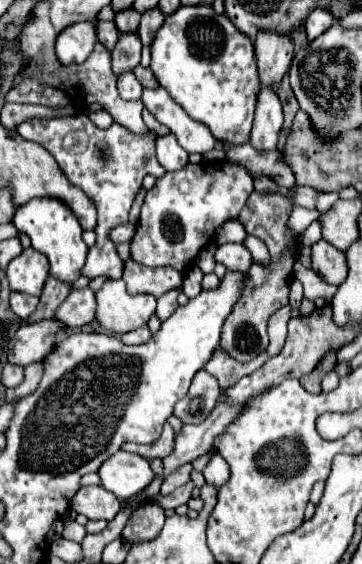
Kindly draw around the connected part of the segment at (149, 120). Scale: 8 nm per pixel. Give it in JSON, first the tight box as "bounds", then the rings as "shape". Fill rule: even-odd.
{"bounds":[143,109,169,135],"shape":[[[147,109],[143,111],[143,121],[145,121],[145,125],[147,125],[155,135],[165,135],[165,133],[169,131],[169,129],[167,129],[165,125],[161,125],[161,123],[159,123]]]}

